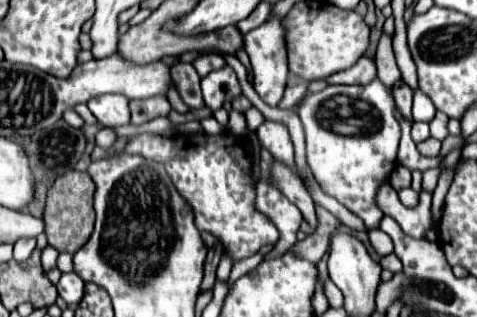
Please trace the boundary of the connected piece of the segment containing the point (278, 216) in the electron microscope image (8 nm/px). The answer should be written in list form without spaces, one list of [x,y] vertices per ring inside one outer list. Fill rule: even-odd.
[[[262,148],[260,159],[262,175],[260,175],[260,181],[258,181],[258,187],[256,187],[254,207],[260,213],[264,213],[270,221],[274,221],[276,229],[280,231],[280,241],[270,251],[270,257],[282,257],[296,243],[297,232],[303,221],[303,216],[294,203],[290,203],[286,197],[282,197],[282,193],[272,185],[270,179],[272,154]]]

